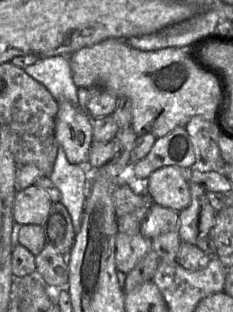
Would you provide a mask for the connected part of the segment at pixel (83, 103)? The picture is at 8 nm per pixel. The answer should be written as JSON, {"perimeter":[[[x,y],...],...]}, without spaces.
{"perimeter":[[[69,56],[39,57],[39,60],[23,69],[42,84],[60,103],[68,101],[86,111],[88,91],[73,82]]]}

